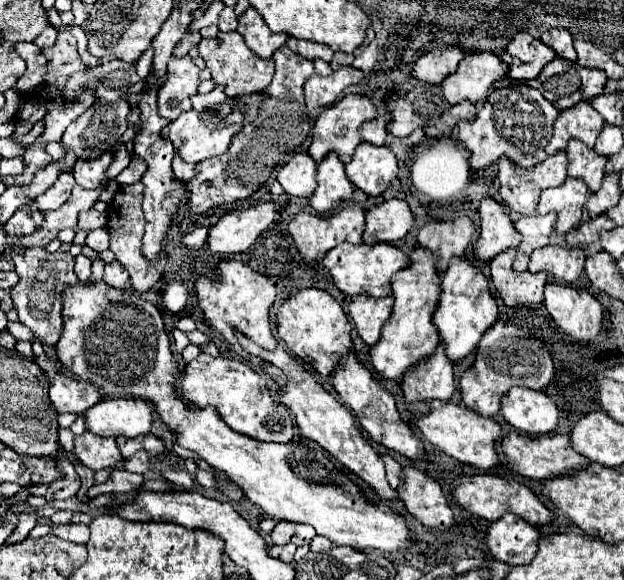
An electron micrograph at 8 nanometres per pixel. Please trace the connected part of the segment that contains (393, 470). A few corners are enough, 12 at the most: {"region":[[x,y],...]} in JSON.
{"region":[[382,456],[390,486],[398,488],[402,466],[400,462]]}

